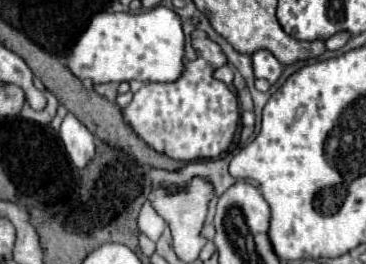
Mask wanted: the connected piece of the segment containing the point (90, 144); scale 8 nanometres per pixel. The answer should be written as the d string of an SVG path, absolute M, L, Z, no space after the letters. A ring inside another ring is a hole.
M67 114L63 124L61 124L59 138L61 138L71 162L77 168L85 168L87 162L95 154L95 138L93 138L93 134L89 134L89 130L73 114Z

